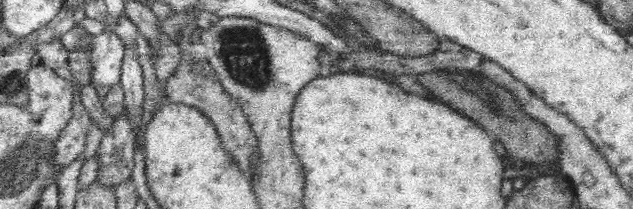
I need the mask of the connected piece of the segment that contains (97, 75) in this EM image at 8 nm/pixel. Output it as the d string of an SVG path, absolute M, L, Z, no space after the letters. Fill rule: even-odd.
M106 28L101 34L94 35L91 38L91 56L90 61L92 64L92 85L96 84L108 85L111 87L121 80L121 68L126 56L128 56L128 43L124 41L124 37L120 36L116 31Z

